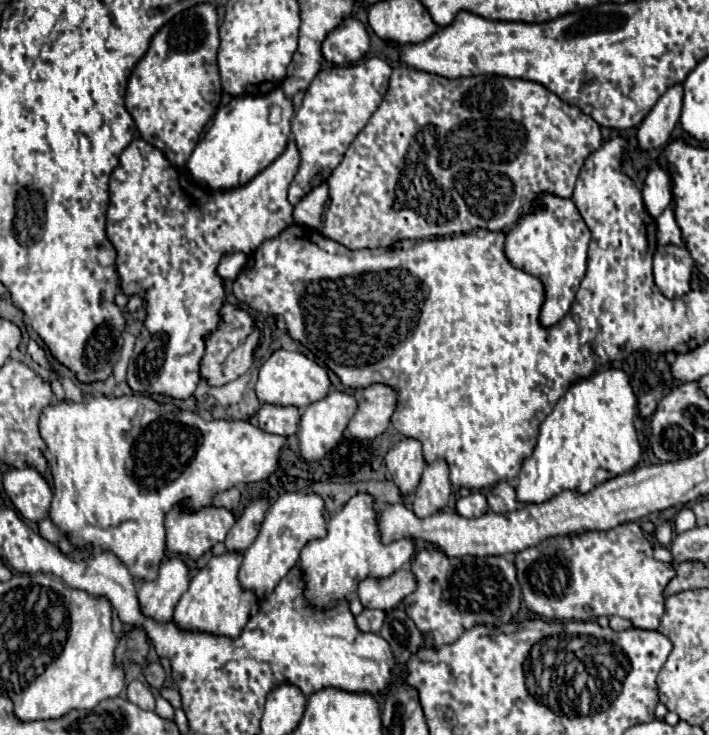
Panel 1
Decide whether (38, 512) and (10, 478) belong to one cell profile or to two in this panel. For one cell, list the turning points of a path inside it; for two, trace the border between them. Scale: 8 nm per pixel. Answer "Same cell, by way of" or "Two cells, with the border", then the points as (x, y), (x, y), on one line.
Same cell, by way of (46, 499), (36, 483)

